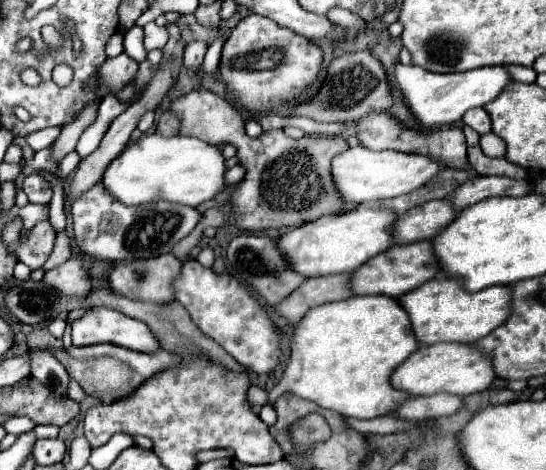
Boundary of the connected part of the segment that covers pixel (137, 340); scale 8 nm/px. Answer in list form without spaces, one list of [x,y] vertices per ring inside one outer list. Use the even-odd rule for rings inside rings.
[[[90,308],[80,320],[72,324],[72,344],[90,346],[98,342],[112,342],[136,352],[156,352],[158,340],[152,330],[136,318],[110,308]]]

